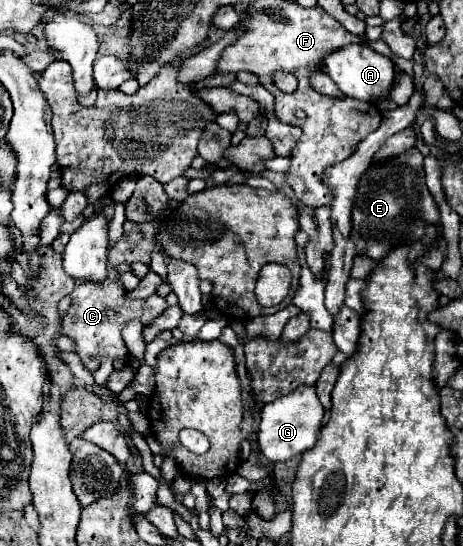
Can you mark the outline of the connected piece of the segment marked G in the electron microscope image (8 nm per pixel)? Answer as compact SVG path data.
M298 385L292 393L278 397L272 403L266 403L262 407L262 423L258 431L262 453L274 463L288 461L294 455L304 453L306 449L318 443L322 431L322 417L324 417L324 407L316 395L316 385Z

